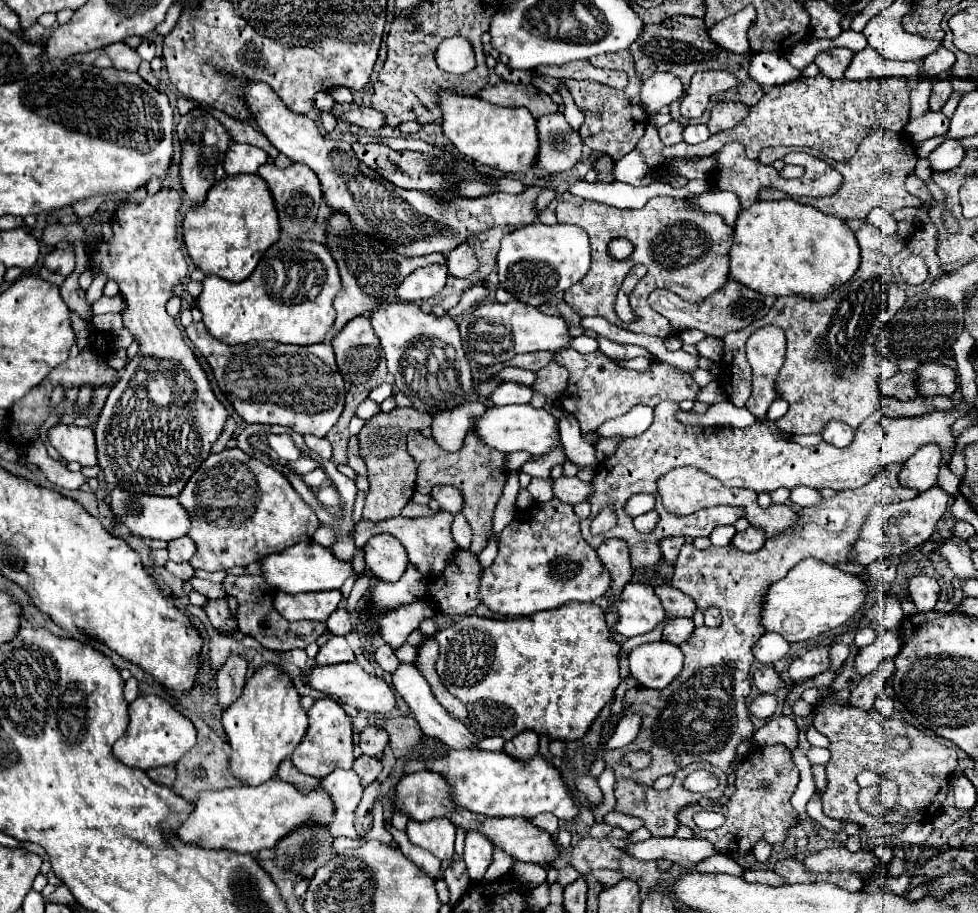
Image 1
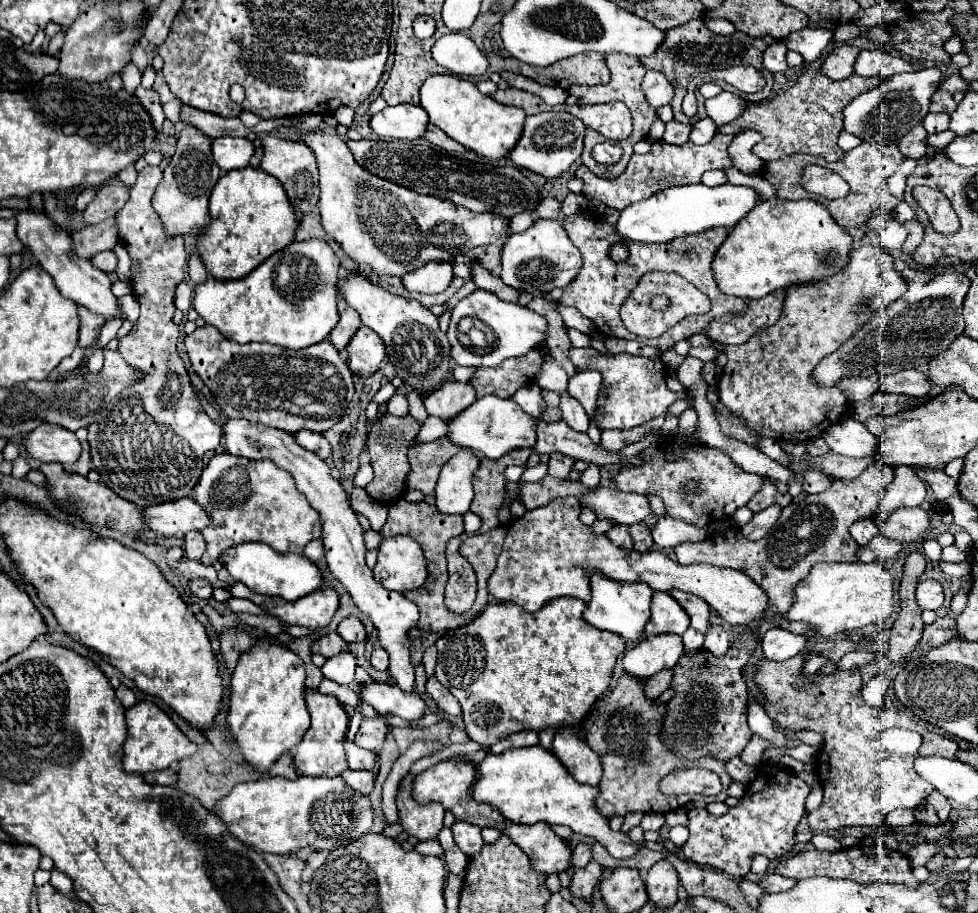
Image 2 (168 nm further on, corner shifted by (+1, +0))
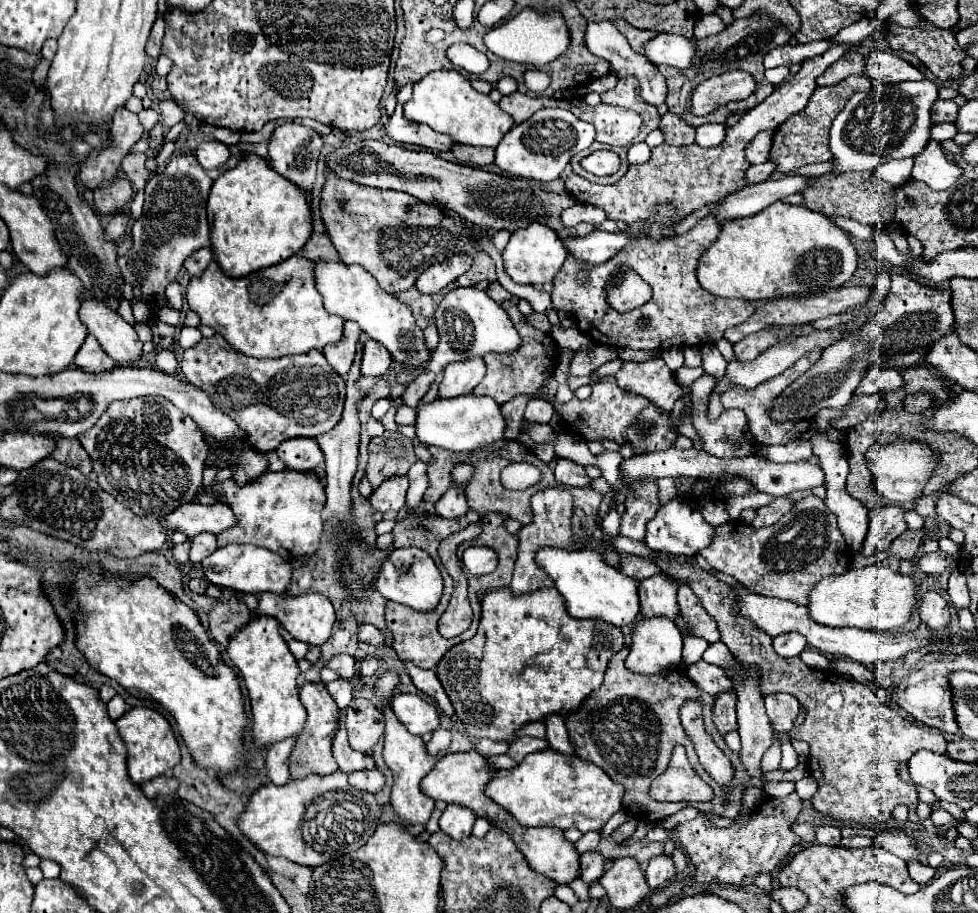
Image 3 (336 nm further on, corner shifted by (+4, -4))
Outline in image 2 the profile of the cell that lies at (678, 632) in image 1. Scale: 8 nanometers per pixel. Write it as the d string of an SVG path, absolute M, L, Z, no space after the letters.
M656 592L652 598L652 618L646 624L646 634L678 634L688 630L688 614L668 592Z

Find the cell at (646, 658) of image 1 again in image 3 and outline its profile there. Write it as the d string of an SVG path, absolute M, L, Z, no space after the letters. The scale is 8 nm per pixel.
M641 618L631 632L627 668L639 674L671 670L681 662L683 638L671 618Z

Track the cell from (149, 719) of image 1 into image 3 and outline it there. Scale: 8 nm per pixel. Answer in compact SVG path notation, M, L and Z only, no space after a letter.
M131 708L117 722L117 730L127 746L127 772L135 784L143 784L151 778L161 776L167 768L177 766L181 750L169 722L151 708Z

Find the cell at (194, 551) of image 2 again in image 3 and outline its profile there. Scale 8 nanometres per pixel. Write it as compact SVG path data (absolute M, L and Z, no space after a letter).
M199 534L193 538L191 544L191 562L203 562L209 554L217 550L217 538L215 534Z

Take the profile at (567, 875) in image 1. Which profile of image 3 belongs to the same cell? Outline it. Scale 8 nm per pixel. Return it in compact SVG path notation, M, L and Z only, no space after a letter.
M587 832L587 834L575 844L575 848L577 848L579 854L589 852L589 850L595 850L595 848L597 848L599 840L601 840L601 834L599 834L599 832Z

